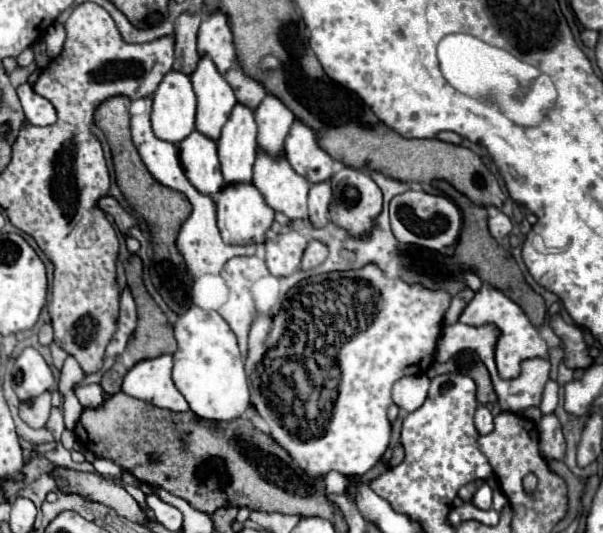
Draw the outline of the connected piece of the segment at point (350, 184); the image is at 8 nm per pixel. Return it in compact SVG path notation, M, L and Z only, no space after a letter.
M344 166L338 174L332 176L330 182L334 186L330 202L330 220L336 226L348 230L352 236L360 236L366 230L370 230L372 218L382 210L382 192L376 186L376 182L370 178L370 174L366 170Z

